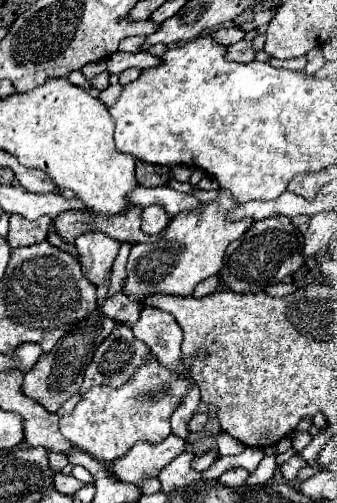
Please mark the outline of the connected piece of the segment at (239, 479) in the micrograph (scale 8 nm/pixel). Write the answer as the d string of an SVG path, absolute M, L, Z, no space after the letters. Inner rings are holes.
M230 468L218 480L224 480L224 484L228 484L228 486L240 486L240 484L246 482L247 478L248 470L244 470L244 468Z

